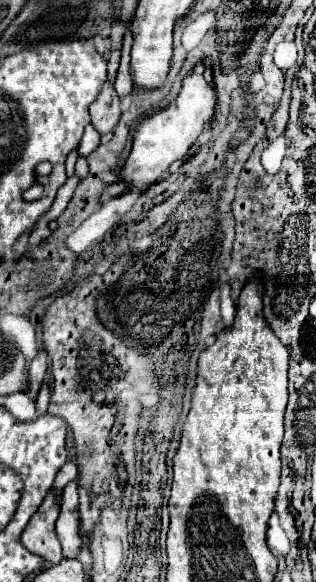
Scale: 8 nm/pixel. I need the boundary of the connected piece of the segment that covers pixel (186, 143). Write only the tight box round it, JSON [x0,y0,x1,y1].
[120,72,216,188]

